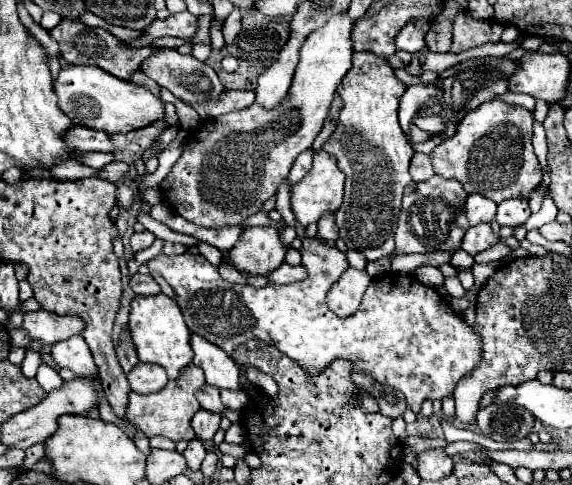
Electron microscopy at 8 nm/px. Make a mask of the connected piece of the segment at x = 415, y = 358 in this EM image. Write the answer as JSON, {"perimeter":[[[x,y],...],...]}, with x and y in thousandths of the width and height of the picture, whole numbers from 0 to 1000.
{"perimeter":[[[528,493],[528,546],[538,555],[538,575],[507,588],[465,588],[448,596],[441,588],[406,588],[392,579],[381,563],[381,551],[371,546],[353,526],[318,522],[318,526],[276,526],[259,538],[259,559],[266,571],[280,567],[297,584],[308,604],[308,625],[322,649],[329,678],[367,707],[392,720],[399,732],[437,699],[455,699],[462,707],[476,707],[497,732],[521,744],[542,773],[556,773],[566,757],[577,753],[587,736],[601,736],[615,744],[619,761],[654,777],[657,786],[682,794],[710,814],[713,843],[734,852],[741,823],[776,823],[797,798],[797,790],[818,773],[836,748],[843,732],[839,695],[825,682],[825,674],[787,637],[787,629],[762,604],[762,596],[738,588],[724,567],[678,563],[664,575],[650,575],[626,641],[612,654],[591,654],[570,633],[570,600],[594,575],[594,567],[610,551],[605,526],[587,509],[563,501],[559,493]]]}

